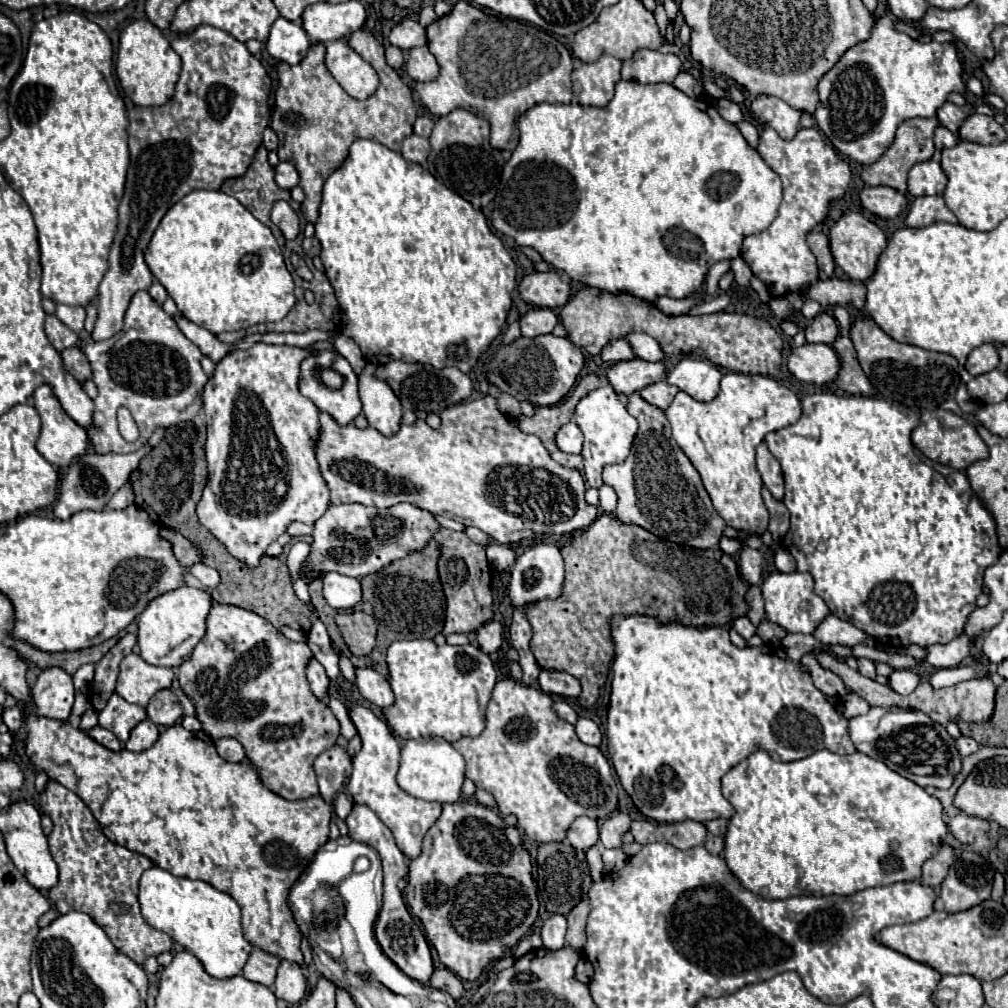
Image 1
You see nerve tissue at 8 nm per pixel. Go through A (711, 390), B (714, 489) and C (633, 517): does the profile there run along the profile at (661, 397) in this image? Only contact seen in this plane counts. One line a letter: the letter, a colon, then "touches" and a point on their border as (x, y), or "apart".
A: touches (672, 384)
B: touches (672, 400)
C: touches (650, 402)

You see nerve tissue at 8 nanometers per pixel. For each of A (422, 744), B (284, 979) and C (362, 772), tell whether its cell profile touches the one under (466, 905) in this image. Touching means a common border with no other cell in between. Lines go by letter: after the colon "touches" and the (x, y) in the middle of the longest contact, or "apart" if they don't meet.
A: touches (452, 802)
B: apart
C: touches (427, 830)

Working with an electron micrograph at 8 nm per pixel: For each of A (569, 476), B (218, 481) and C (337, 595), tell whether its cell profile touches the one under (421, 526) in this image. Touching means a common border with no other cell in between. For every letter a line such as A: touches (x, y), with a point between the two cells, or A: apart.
A: touches (385, 507)
B: touches (322, 514)
C: touches (341, 574)

